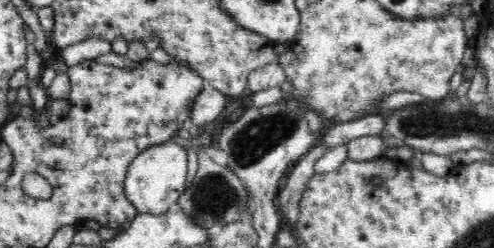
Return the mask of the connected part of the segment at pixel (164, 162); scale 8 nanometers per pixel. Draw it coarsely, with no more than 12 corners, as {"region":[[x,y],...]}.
{"region":[[176,142],[142,150],[125,194],[137,213],[166,213],[186,187]]}

